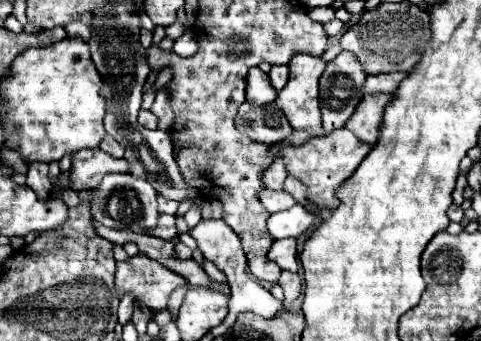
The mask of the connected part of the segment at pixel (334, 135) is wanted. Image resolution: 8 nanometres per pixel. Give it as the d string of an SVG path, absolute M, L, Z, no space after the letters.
M346 127L332 131L324 137L312 137L300 147L282 147L280 155L284 159L284 165L288 173L296 179L300 179L308 187L308 199L316 203L318 207L336 209L340 199L336 197L338 187L352 177L356 167L362 163L362 159L368 155L372 145L362 143L356 135L352 135Z

